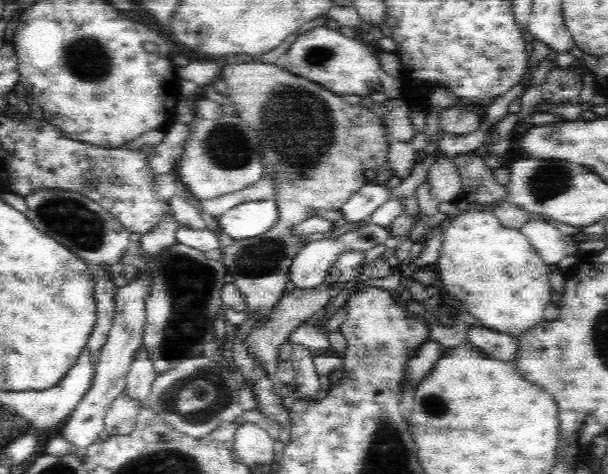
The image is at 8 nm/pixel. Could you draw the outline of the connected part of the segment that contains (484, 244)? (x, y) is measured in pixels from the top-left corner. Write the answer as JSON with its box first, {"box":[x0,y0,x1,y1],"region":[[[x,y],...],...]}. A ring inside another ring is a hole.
{"box":[436,211,551,360],"region":[[[469,211],[458,213],[448,220],[443,231],[441,252],[437,260],[436,273],[442,286],[454,298],[464,303],[464,311],[476,318],[476,327],[468,329],[468,340],[478,352],[495,359],[513,360],[516,358],[517,339],[524,330],[532,330],[536,323],[543,321],[543,313],[551,304],[549,265],[544,263],[524,234],[518,229],[504,226],[493,212]]]}

